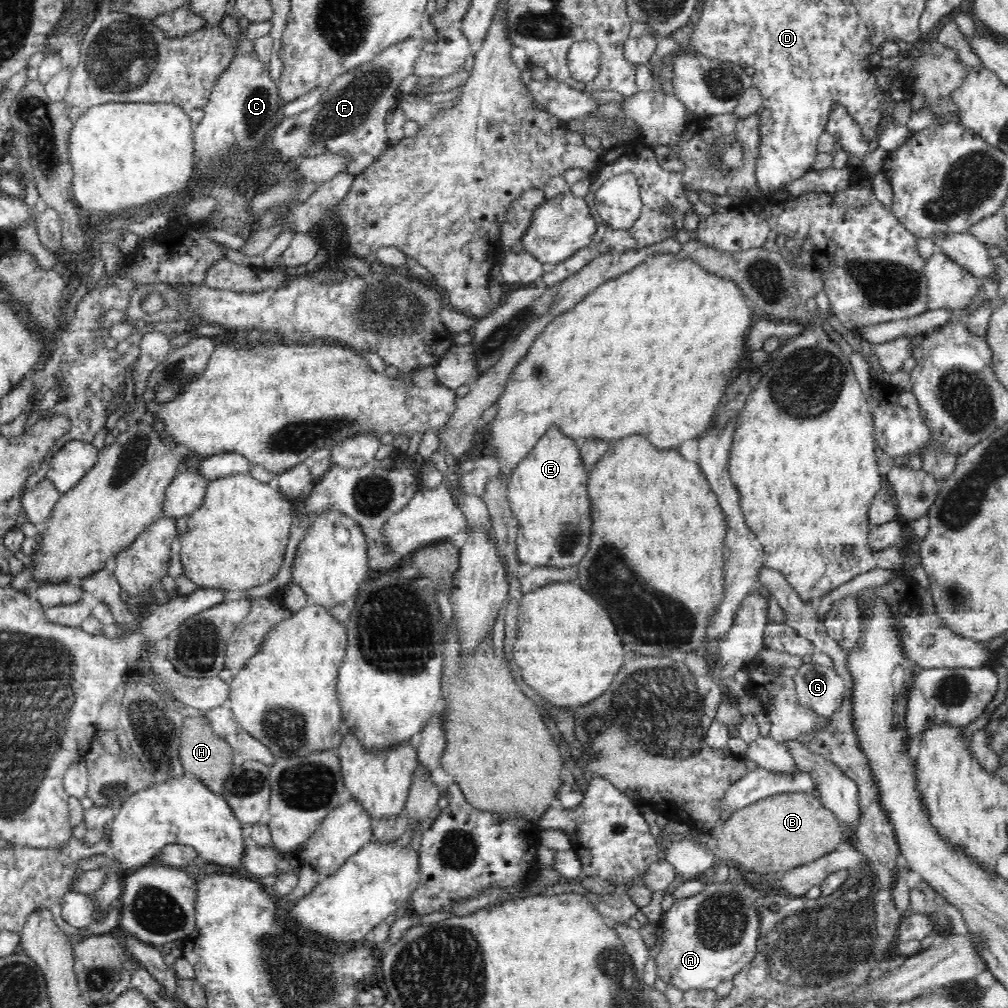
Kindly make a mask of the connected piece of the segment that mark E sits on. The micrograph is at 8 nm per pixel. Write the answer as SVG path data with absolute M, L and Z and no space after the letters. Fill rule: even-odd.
M556 425L548 427L534 448L510 472L508 502L516 517L517 557L532 568L566 568L578 564L590 544L592 536L592 500L588 492L590 469L602 458L612 442L608 439L587 438L574 440Z

